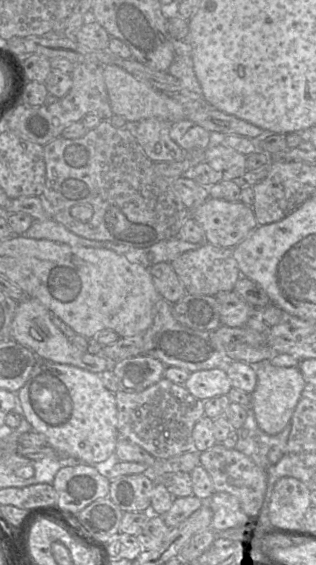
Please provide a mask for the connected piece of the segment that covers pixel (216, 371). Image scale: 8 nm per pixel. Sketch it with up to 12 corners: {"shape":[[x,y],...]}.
{"shape":[[224,367],[192,372],[183,386],[203,401],[233,388]]}

